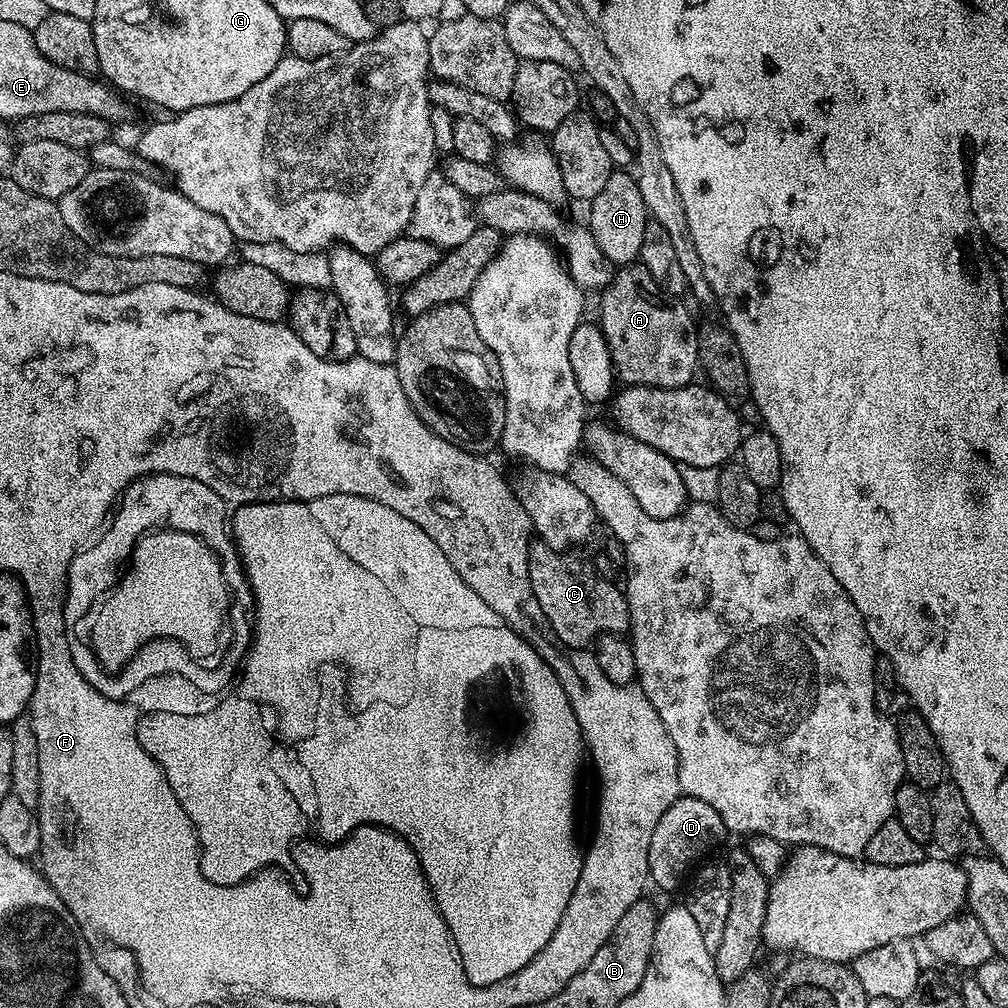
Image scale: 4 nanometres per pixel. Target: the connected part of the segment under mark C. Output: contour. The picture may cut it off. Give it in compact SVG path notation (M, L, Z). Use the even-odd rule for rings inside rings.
M537 543L534 550L528 553L528 565L530 566L530 582L532 591L538 598L538 606L541 614L548 619L551 635L561 645L572 650L583 649L583 644L591 645L593 641L605 634L624 634L629 631L628 598L623 591L615 588L613 581L602 576L586 559L579 560L567 551L555 552L550 546Z

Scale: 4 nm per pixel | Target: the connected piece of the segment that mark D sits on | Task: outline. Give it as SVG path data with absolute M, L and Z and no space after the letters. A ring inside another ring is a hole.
M681 795L679 800L668 807L666 814L658 818L658 826L654 826L654 838L650 838L650 850L646 853L646 868L651 879L653 876L656 880L668 880L671 876L682 875L688 867L691 869L697 862L703 861L703 856L711 848L718 847L724 836L726 837L726 829L722 818L718 810L710 806L710 802Z

